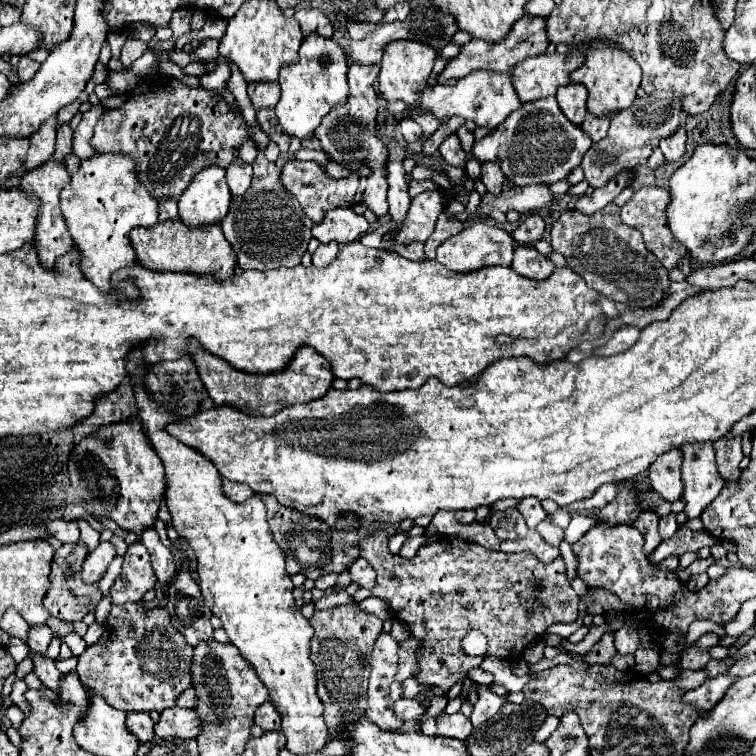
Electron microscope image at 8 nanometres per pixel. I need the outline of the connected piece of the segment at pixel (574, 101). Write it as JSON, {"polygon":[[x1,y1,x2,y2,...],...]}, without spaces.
{"polygon":[[566,84,558,88,556,94,558,106,564,112,564,116,574,122,574,124,582,124,584,114,586,114,586,100,588,100,588,92,582,84]]}

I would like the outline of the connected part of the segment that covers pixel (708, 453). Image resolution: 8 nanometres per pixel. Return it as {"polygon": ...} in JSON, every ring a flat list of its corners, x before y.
{"polygon":[[686,444,682,448,682,482,684,482,684,514,688,520,698,518,706,504,710,504,722,490,718,480,718,468,714,464,712,444]]}

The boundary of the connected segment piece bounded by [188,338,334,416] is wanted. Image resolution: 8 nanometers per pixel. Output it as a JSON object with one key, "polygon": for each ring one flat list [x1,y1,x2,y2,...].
{"polygon":[[196,338,188,340,188,356,194,360,200,380,206,386,214,404,234,404,240,410,256,416,272,416,274,412,286,406,316,400,318,396,326,394,334,380,334,374,326,358,322,358,310,346,300,346,286,364,286,368,272,374,250,374,244,370,236,370,234,366,230,366,230,362,206,352]]}

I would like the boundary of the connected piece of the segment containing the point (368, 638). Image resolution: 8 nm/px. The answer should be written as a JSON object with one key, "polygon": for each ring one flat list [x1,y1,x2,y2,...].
{"polygon":[[336,606,314,612,310,624,314,628,310,646,312,660,318,668,318,696,324,702,324,720,330,738,342,738,346,726,352,726,366,716,366,688,370,678,368,658,378,632,382,632,382,620,356,606]]}

